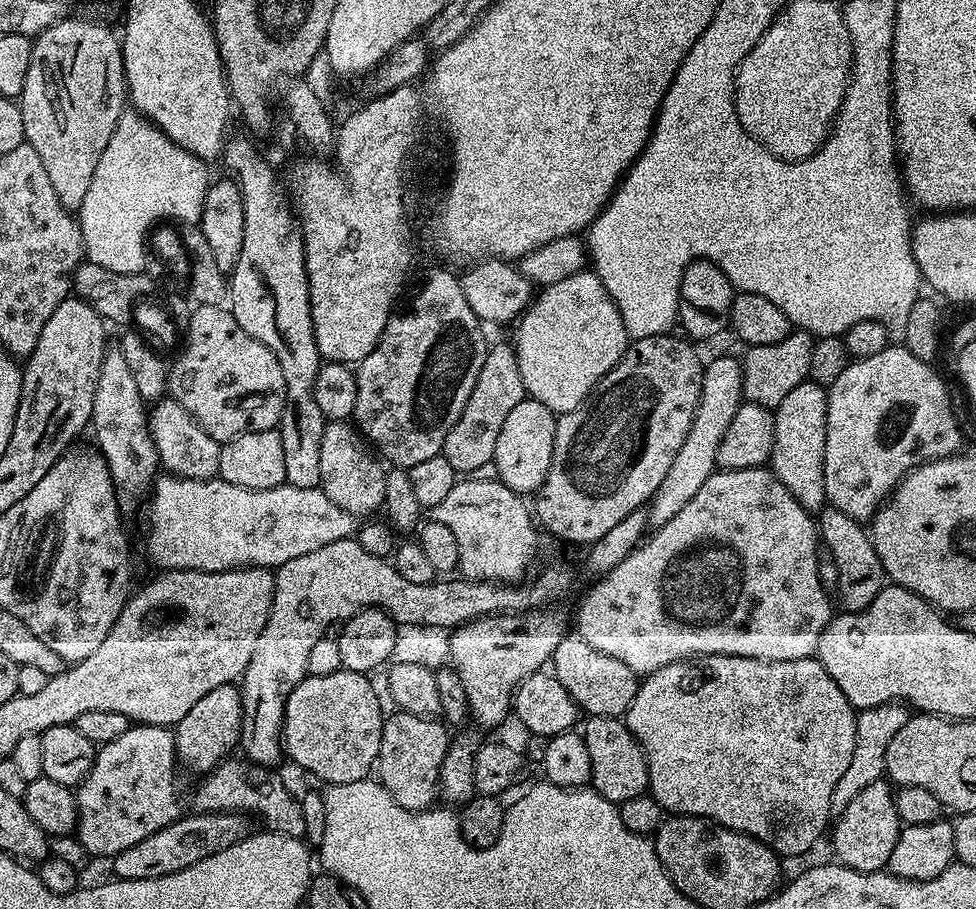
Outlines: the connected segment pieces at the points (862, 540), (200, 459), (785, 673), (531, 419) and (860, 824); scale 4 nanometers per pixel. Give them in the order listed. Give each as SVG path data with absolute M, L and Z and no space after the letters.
M825 506L818 513L818 540L828 547L832 555L832 564L836 567L836 588L840 591L843 611L860 612L874 598L886 583L884 567L872 545L869 529L861 521L850 518L850 514L842 514L842 510Z
M165 398L151 405L148 429L160 455L160 463L171 475L195 480L211 480L220 471L221 441L210 438L206 430L177 400Z
M706 656L699 662L681 662L662 666L658 670L647 673L640 680L640 689L636 692L634 702L628 707L622 719L636 736L636 741L644 749L644 757L648 759L648 786L650 795L669 813L681 816L702 816L714 824L721 824L735 832L747 836L755 836L777 856L800 856L808 852L816 844L820 835L825 835L833 815L830 794L834 794L834 786L838 786L838 778L850 766L850 754L854 754L854 730L857 713L852 703L838 690L838 682L826 674L819 660L807 656L801 660L755 660L741 656Z
M525 398L518 402L518 406L514 406L514 411L507 416L494 446L494 469L496 468L495 475L500 483L518 494L535 494L540 489L554 454L557 419L557 413L531 398Z
M883 779L858 790L850 806L842 810L830 828L835 859L848 868L859 872L878 872L887 869L890 854L894 854L894 842L900 837L901 822L896 809L896 798L891 783Z

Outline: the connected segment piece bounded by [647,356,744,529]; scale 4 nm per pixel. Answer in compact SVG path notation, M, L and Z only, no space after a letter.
M716 356L704 364L702 374L702 394L698 398L698 410L694 414L694 422L690 426L690 434L686 434L686 442L682 442L682 450L670 465L666 478L662 478L662 486L652 495L647 505L648 522L653 529L663 526L698 490L702 490L702 482L717 471L716 455L718 446L726 434L726 426L734 422L734 414L738 414L744 400L744 366L739 359L732 356Z

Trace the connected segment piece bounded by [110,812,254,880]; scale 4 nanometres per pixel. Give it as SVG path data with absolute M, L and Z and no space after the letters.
M199 812L191 815L181 815L162 830L142 838L138 846L130 846L130 850L122 850L122 854L111 857L111 875L118 880L162 878L166 874L186 870L186 866L194 866L194 862L202 862L202 858L227 850L234 846L234 842L242 842L254 832L253 821L238 812Z

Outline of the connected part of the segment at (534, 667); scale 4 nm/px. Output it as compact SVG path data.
M551 607L533 608L531 612L501 612L498 616L480 616L477 620L470 621L469 624L461 624L449 635L448 648L451 667L456 669L458 678L462 678L462 690L466 690L466 698L468 699L468 710L471 719L476 719L484 728L496 728L503 722L514 708L514 697L516 689L520 687L521 682L526 678L530 678L535 672L541 671L551 661L554 650L558 650L558 642L562 642L566 633L570 628L570 620L563 616L560 612L551 612Z

